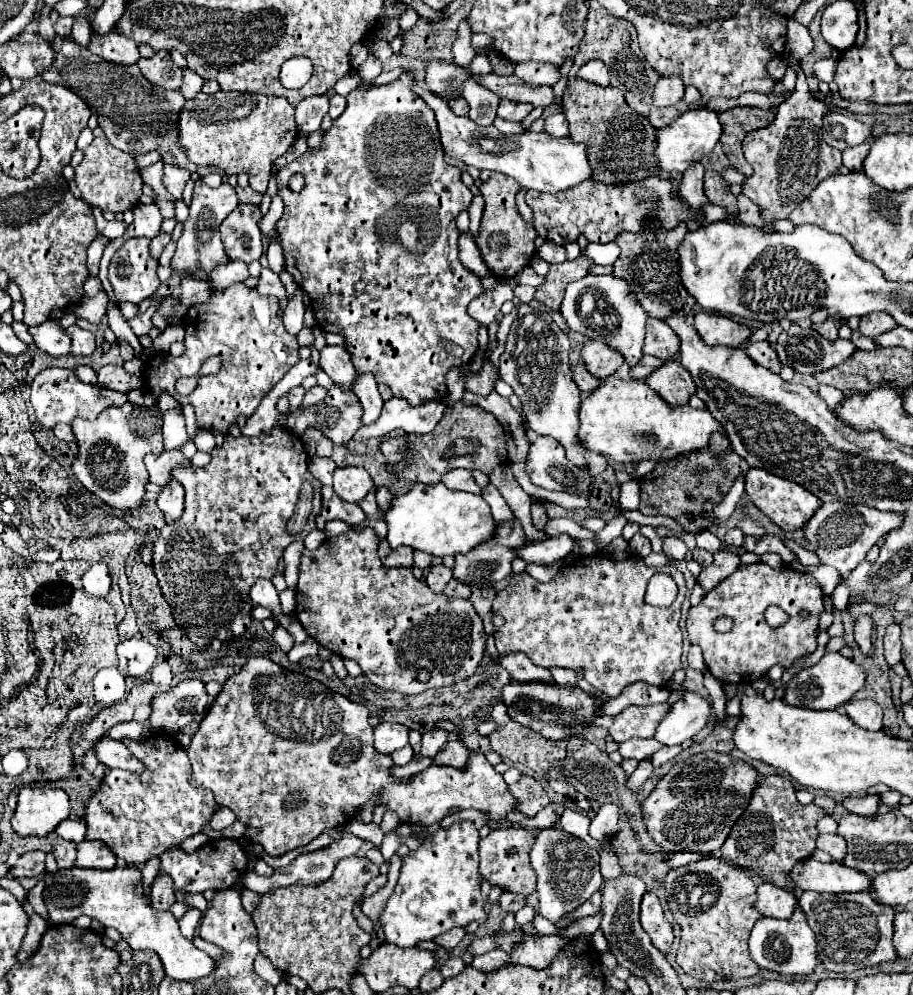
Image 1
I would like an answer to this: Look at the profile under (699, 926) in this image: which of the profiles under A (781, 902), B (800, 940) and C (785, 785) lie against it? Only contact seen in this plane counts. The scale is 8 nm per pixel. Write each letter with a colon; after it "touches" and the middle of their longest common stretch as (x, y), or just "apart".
A: touches (755, 901)
B: touches (748, 944)
C: touches (729, 862)

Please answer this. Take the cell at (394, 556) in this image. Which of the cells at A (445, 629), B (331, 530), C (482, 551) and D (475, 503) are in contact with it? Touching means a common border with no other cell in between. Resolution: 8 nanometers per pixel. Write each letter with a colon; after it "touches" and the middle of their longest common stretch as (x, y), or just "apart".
A: touches (384, 565)
B: apart
C: apart
D: touches (399, 546)

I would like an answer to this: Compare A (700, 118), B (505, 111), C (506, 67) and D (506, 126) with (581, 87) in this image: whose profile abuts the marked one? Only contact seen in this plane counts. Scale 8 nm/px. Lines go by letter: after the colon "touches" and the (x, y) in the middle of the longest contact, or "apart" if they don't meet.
A: touches (655, 154)
B: apart
C: apart
D: apart

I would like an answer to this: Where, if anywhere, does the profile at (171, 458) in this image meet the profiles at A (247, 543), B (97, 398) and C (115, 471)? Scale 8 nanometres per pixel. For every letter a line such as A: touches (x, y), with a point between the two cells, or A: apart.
A: touches (176, 467)
B: apart
C: touches (145, 464)

